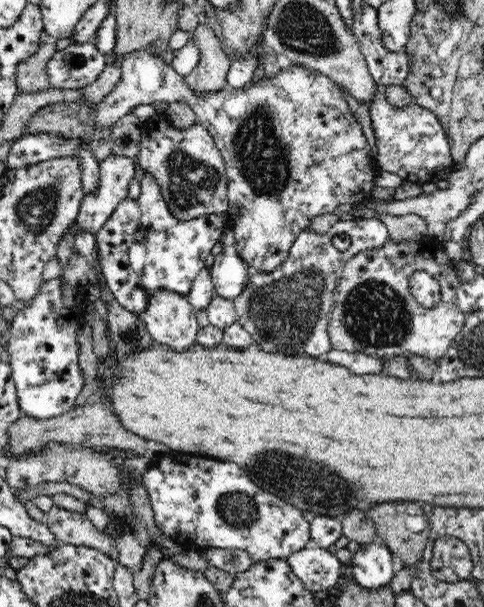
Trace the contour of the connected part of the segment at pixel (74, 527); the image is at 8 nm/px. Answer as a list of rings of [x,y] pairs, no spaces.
[[[54,506],[46,515],[48,529],[60,543],[89,545],[116,560],[115,538],[94,527],[83,513]]]

